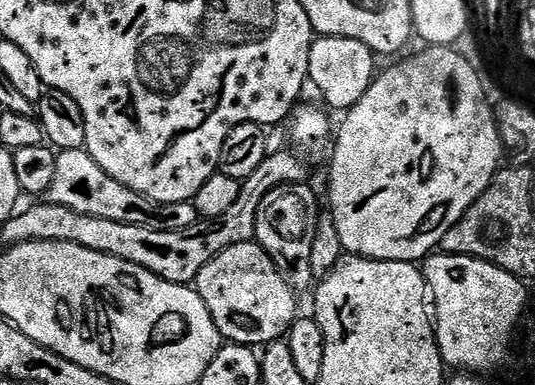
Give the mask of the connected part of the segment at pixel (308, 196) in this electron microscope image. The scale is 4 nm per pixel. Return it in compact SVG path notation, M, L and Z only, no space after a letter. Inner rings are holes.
M309 182L280 185L269 191L256 209L254 239L295 293L309 292L316 279L312 273L312 241L316 241L320 214L318 195L310 186Z

